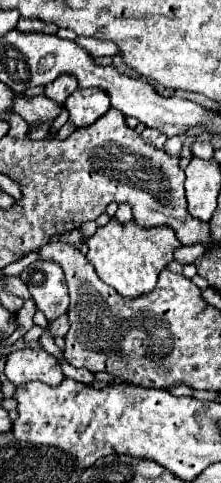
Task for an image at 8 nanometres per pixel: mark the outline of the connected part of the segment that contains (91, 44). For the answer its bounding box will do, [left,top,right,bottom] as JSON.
[75,36,119,58]

